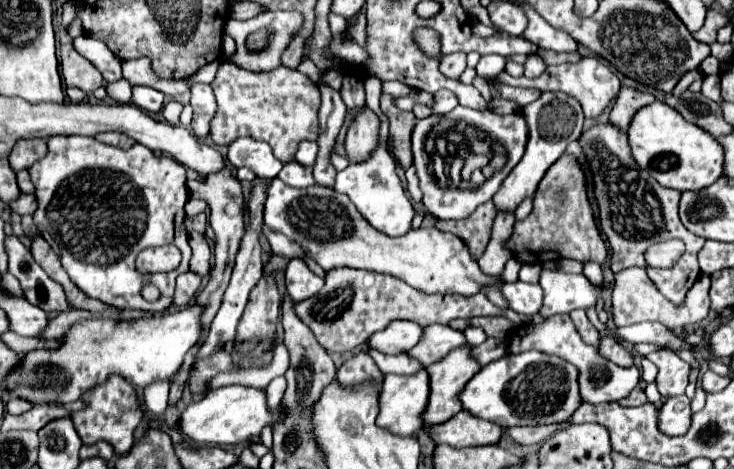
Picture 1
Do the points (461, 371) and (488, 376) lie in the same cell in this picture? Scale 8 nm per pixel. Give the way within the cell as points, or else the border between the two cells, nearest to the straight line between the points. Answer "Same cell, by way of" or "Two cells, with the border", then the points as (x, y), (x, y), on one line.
Two cells, with the border (463, 409), (459, 395), (462, 393), (464, 386), (472, 379), (472, 376), (481, 370), (481, 367)

